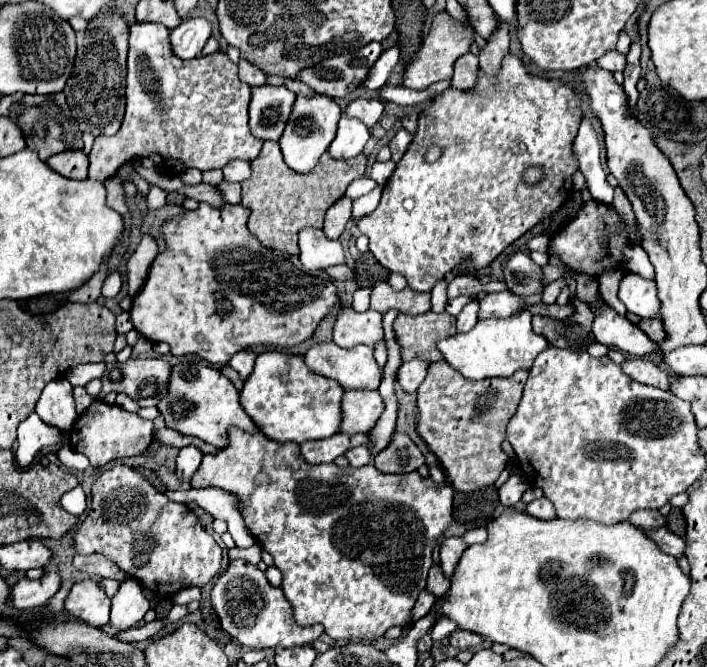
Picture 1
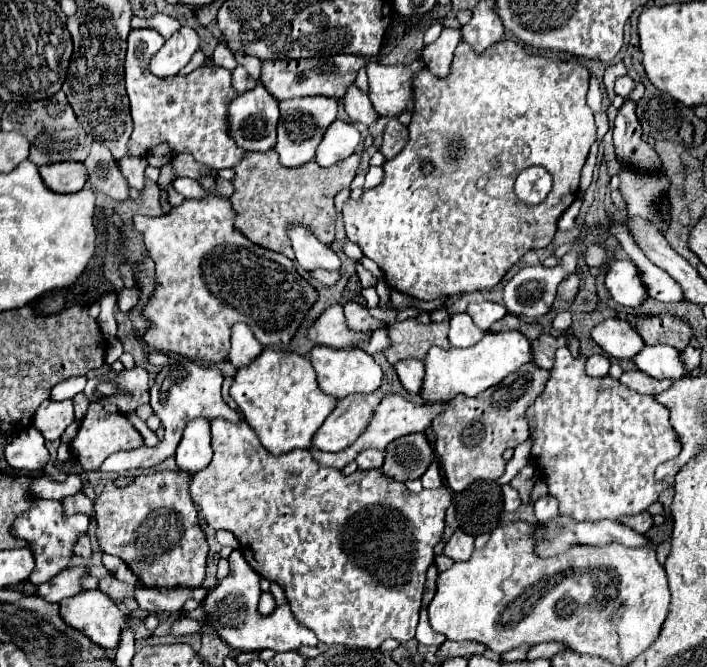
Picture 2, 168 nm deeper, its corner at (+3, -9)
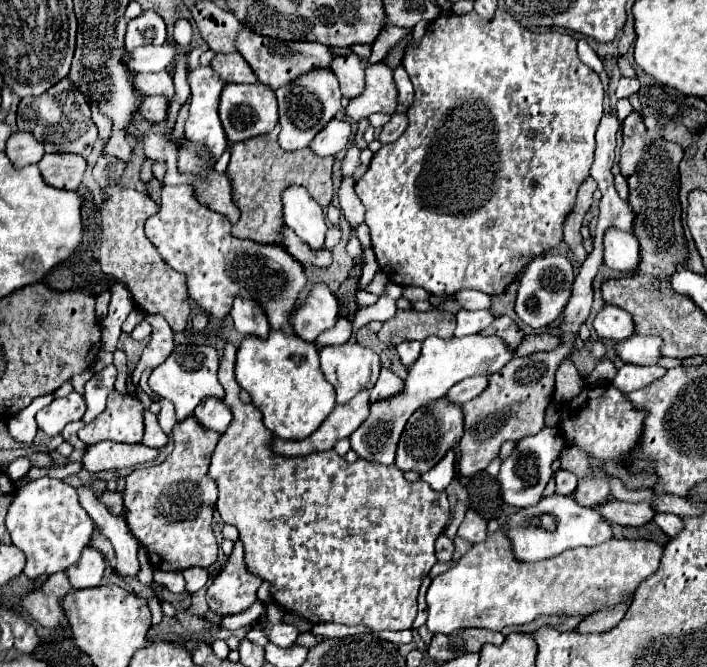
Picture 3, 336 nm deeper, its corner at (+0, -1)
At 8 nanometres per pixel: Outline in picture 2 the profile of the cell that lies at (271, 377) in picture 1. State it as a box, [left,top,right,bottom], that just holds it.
[231,348,337,454]

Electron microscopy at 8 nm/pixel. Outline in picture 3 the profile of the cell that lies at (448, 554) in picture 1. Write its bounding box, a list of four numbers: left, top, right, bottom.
[458,510,486,544]

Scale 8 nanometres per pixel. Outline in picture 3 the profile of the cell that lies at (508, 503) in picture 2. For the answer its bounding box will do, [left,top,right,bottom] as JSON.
[498,426,564,508]

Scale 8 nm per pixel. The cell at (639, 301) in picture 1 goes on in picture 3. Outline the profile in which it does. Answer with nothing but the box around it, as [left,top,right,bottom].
[604,226,640,274]

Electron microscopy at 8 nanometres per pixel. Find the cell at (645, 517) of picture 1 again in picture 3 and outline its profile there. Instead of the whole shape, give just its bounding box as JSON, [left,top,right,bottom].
[598,502,654,526]

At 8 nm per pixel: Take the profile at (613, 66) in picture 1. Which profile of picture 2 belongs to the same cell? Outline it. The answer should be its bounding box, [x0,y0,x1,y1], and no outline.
[615,76,633,98]

